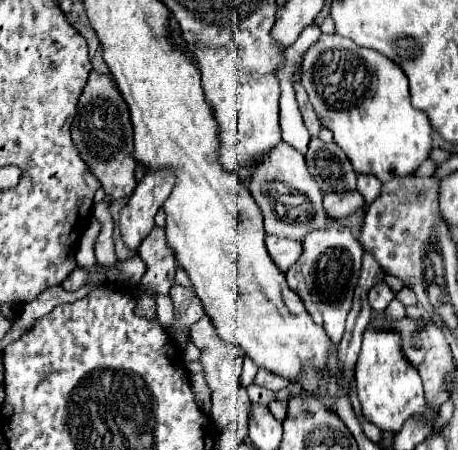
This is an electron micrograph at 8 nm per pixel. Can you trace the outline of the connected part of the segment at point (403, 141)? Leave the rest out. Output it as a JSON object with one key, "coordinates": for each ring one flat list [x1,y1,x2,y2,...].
{"coordinates":[[321,35,303,57,301,85,307,91,321,125,333,133,335,143,349,157,355,173,371,173,385,183,397,175,411,175,425,159,429,159,433,149,431,121,423,111,413,109,403,69,385,55,359,47,351,39,343,39,339,35]]}

